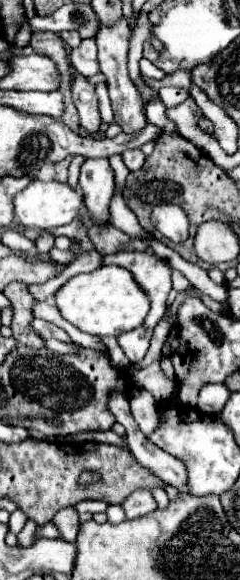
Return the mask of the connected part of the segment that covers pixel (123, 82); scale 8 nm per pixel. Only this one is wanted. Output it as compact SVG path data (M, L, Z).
M121 17L119 21L115 21L113 25L103 25L99 21L99 31L95 35L97 47L99 47L99 67L101 73L105 73L107 77L107 87L109 87L109 97L111 97L111 105L113 105L113 115L115 115L115 123L123 129L123 133L137 133L145 127L145 113L143 113L143 99L137 91L137 87L133 85L129 73L127 73L127 51L129 51L129 39L131 39L131 29L125 17Z

